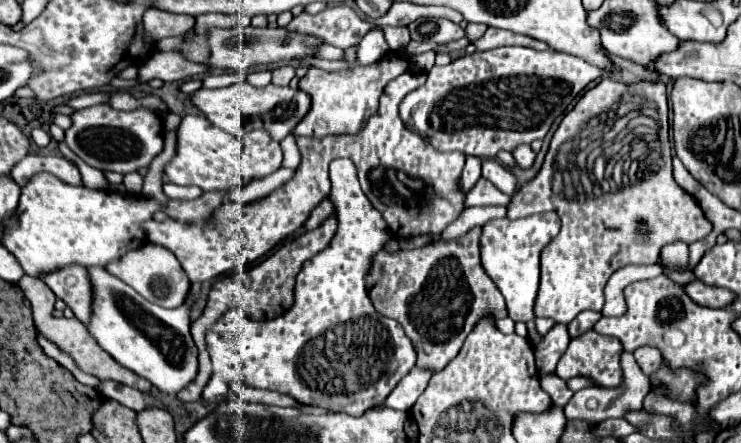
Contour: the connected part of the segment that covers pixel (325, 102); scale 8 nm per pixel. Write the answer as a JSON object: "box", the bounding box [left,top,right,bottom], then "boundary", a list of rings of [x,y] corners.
{"box":[294,52,410,138],"boundary":[[[388,52],[374,64],[354,66],[344,72],[326,72],[310,66],[306,76],[300,80],[300,90],[312,96],[312,108],[294,128],[294,134],[308,138],[324,138],[328,134],[358,134],[360,126],[366,124],[372,114],[376,114],[384,86],[408,70],[410,62],[398,52]]]}

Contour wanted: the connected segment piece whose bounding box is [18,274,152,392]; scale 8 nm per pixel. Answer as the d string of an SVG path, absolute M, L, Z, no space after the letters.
M22 276L18 286L22 288L24 296L30 300L32 304L32 310L34 310L34 324L36 324L36 330L46 336L50 342L54 342L62 352L66 352L68 356L72 356L72 360L76 362L76 366L86 372L86 374L92 374L96 376L98 380L114 380L114 382L120 382L120 384L126 384L130 388L138 388L140 392L150 392L152 390L152 384L150 382L144 382L144 378L140 378L138 374L132 374L132 370L120 366L108 352L104 352L100 348L100 344L92 338L92 334L86 330L86 326L78 320L78 318L56 318L52 312L54 312L54 294L50 292L48 286L42 286L44 282L40 278L32 278L32 276Z

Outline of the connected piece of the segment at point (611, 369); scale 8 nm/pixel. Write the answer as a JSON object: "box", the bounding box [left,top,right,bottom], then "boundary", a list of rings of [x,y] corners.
{"box":[556,332,622,388],"boundary":[[[588,332],[570,342],[570,348],[564,352],[556,366],[556,374],[564,380],[576,374],[590,374],[602,388],[618,386],[622,382],[618,360],[620,350],[622,344],[618,338]]]}

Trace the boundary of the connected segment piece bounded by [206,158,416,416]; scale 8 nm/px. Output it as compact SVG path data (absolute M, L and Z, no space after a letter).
M332 160L330 180L330 200L338 210L338 230L332 242L320 254L304 262L296 278L294 306L284 316L274 318L272 322L254 322L242 310L230 310L216 322L216 326L208 330L206 344L212 364L220 370L228 384L240 380L250 388L264 388L288 394L300 404L320 404L322 408L332 412L362 416L366 410L384 402L384 398L396 388L396 384L414 368L416 350L396 320L380 314L378 322L378 312L372 306L364 286L370 258L384 246L388 238L392 238L390 230L386 230L378 210L364 196L352 160Z

